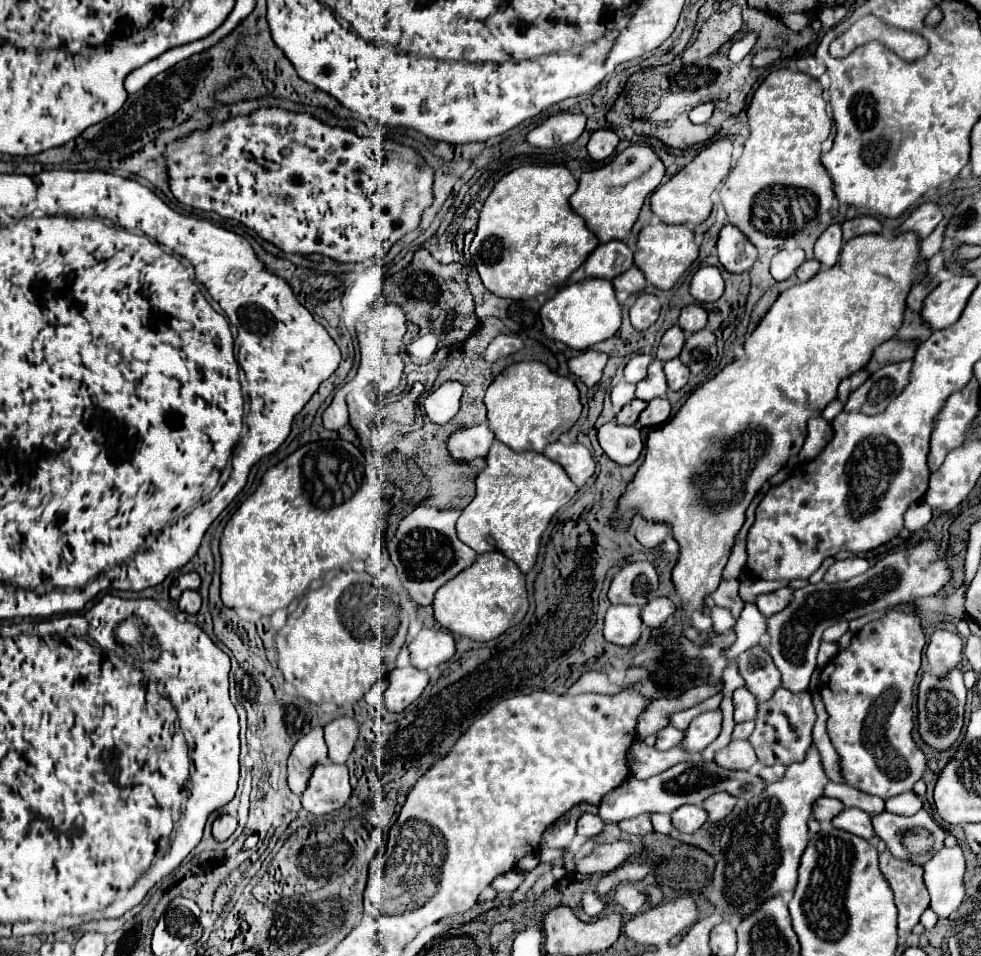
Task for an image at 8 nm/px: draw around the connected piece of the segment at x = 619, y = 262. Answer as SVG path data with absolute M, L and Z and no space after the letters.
M612 240L606 244L598 244L596 250L584 262L584 270L588 278L616 278L632 266L632 250L626 242Z

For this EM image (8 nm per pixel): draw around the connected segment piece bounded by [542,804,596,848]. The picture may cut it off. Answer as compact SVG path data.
M578 804L570 812L566 812L558 822L554 822L550 828L546 828L542 836L542 846L544 848L564 848L570 846L574 834L576 834L576 820L584 814L596 814L596 808L592 804Z

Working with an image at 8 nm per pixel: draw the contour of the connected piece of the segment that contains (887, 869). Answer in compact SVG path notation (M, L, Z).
M890 850L880 854L880 870L894 894L898 910L898 930L912 932L922 912L930 906L928 890L924 888L924 868L912 860L900 860Z

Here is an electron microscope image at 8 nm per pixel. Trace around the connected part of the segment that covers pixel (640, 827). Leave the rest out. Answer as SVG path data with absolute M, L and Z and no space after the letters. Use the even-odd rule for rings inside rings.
M644 814L644 816L636 816L636 818L630 818L630 820L622 820L618 822L618 828L622 832L628 832L628 834L650 834L652 832L652 822L650 822L650 814Z

